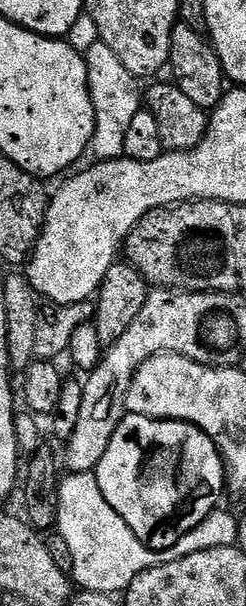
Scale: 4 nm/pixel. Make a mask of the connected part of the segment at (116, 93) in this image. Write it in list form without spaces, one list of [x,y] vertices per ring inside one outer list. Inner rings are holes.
[[[97,39],[94,42],[89,53],[84,54],[96,121],[90,148],[96,160],[118,160],[125,154],[127,127],[131,127],[131,119],[135,119],[137,112],[143,108],[143,93],[137,90],[138,78],[123,67],[119,55],[115,55],[105,41]]]

